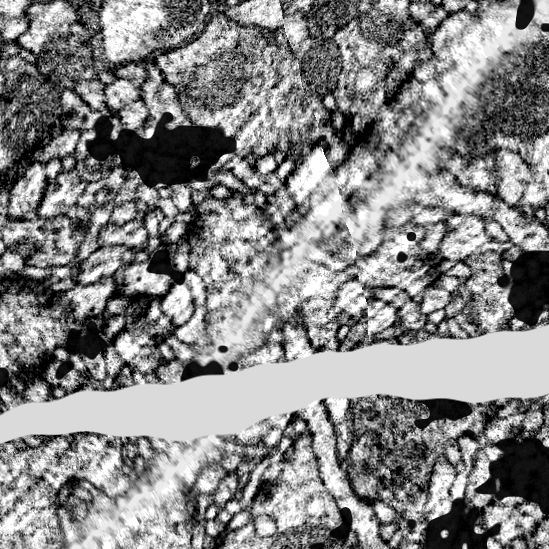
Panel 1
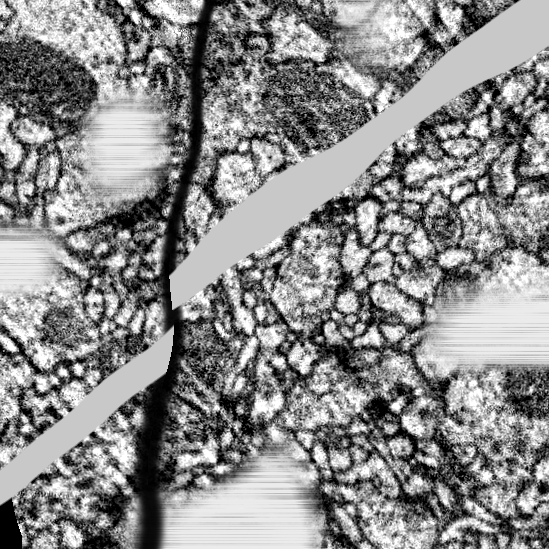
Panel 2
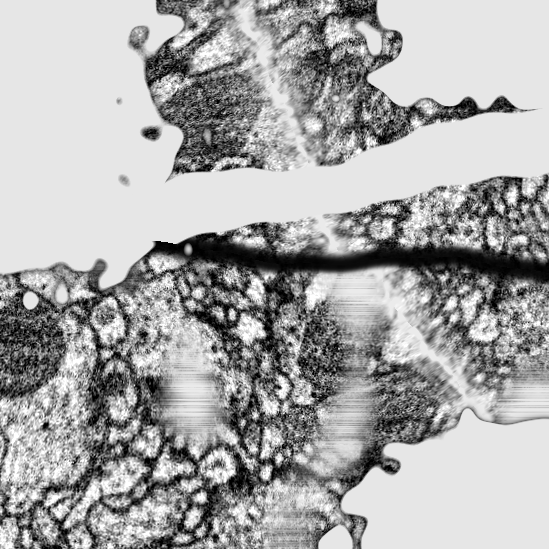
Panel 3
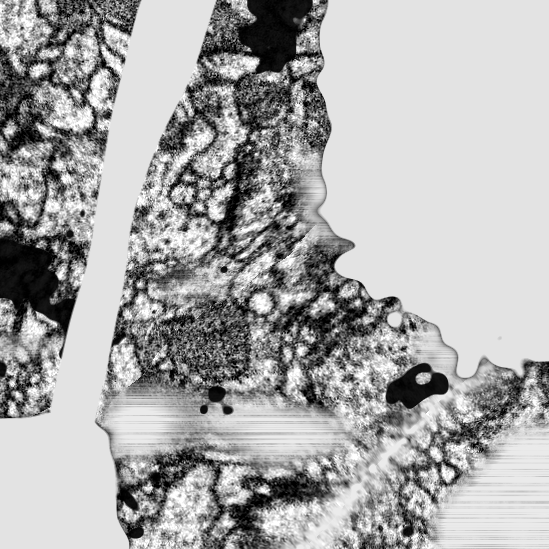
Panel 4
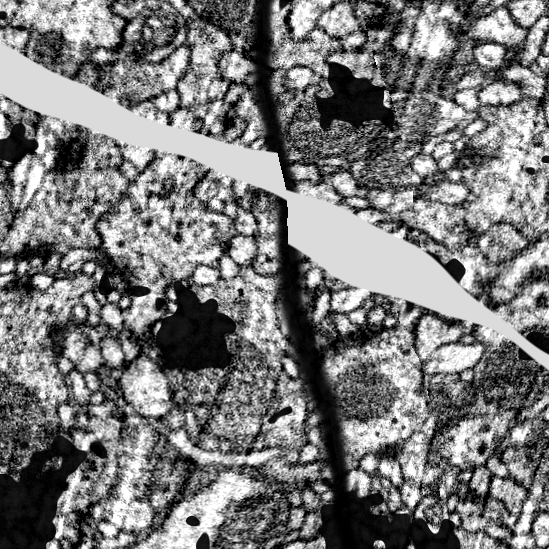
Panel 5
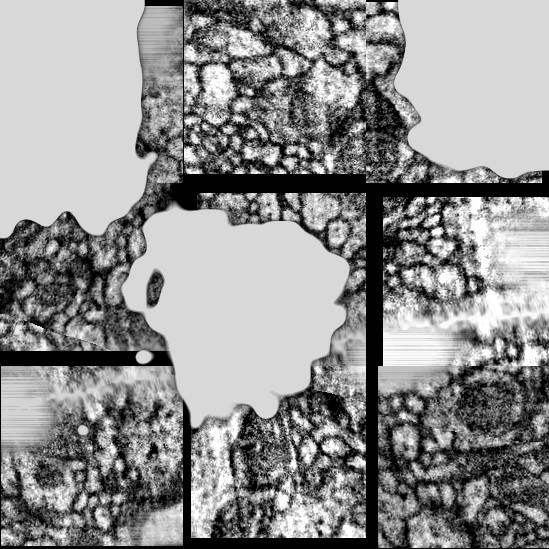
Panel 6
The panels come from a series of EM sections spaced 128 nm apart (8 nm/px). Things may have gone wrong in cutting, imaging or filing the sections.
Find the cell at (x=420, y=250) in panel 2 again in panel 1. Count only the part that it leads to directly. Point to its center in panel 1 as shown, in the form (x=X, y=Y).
(x=124, y=213)

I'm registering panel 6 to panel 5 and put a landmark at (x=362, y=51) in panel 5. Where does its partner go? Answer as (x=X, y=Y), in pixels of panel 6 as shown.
(x=348, y=32)

